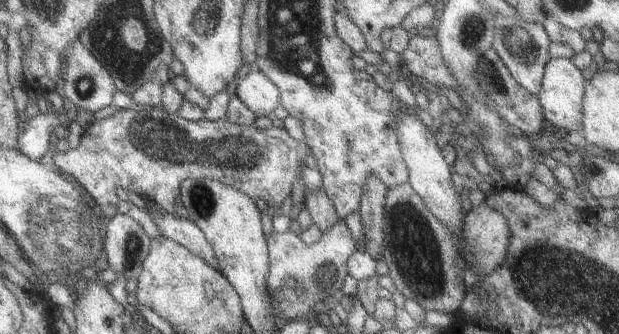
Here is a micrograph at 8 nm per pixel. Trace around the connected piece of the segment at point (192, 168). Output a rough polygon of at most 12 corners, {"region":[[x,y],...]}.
{"region":[[122,110],[57,151],[111,220],[208,178],[281,205],[309,147],[275,126]]}

